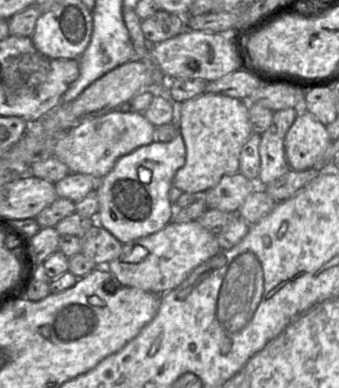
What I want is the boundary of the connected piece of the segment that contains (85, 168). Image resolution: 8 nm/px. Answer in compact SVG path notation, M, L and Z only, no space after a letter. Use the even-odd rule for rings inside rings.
M113 109L102 116L88 119L71 128L56 142L53 156L63 162L71 173L81 173L101 179L122 156L155 141L155 129L140 112L122 112Z

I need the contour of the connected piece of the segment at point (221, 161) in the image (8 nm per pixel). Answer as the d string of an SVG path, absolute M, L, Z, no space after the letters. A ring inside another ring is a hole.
M204 92L201 95L186 100L180 104L180 134L183 138L186 147L186 161L183 167L181 167L176 172L173 178L173 186L180 189L182 192L196 195L196 199L197 199L197 197L204 195L203 194L204 192L206 192L207 190L213 188L216 184L218 184L224 176L228 176L239 172L239 161L240 161L240 153L242 147L248 141L250 136L253 134L250 125L250 120L249 120L249 104L242 99L233 98L221 94Z

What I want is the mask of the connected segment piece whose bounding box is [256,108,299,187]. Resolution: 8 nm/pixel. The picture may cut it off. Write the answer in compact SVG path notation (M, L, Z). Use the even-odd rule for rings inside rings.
M298 108L275 111L271 125L261 135L260 170L256 182L260 187L268 185L290 170L285 155L284 140L298 114Z

